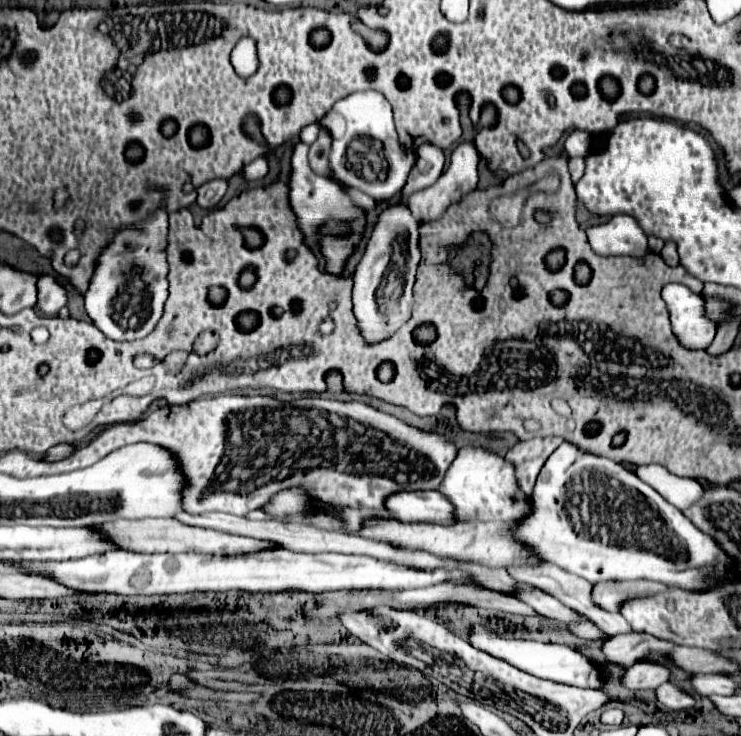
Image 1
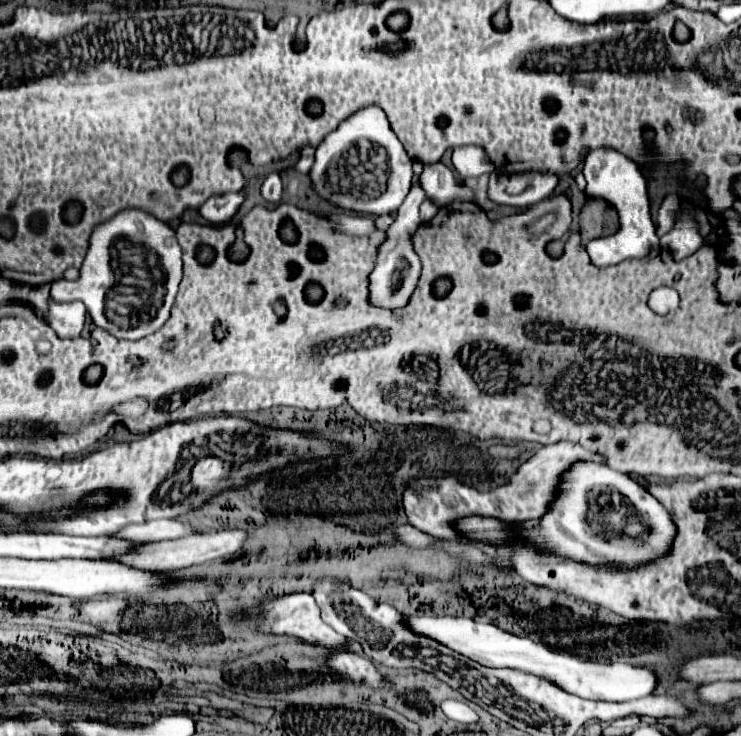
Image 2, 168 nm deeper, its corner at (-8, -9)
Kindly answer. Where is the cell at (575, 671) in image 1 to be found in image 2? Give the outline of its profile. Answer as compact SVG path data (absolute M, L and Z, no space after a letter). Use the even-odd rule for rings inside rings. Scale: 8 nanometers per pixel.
M407 617L413 631L429 635L449 649L485 665L485 667L507 667L519 669L563 687L563 691L597 701L631 701L647 697L655 687L655 675L645 667L633 667L629 663L591 663L581 661L571 653L555 653L543 643L535 643L527 637L517 637L495 625L479 623L467 617Z

